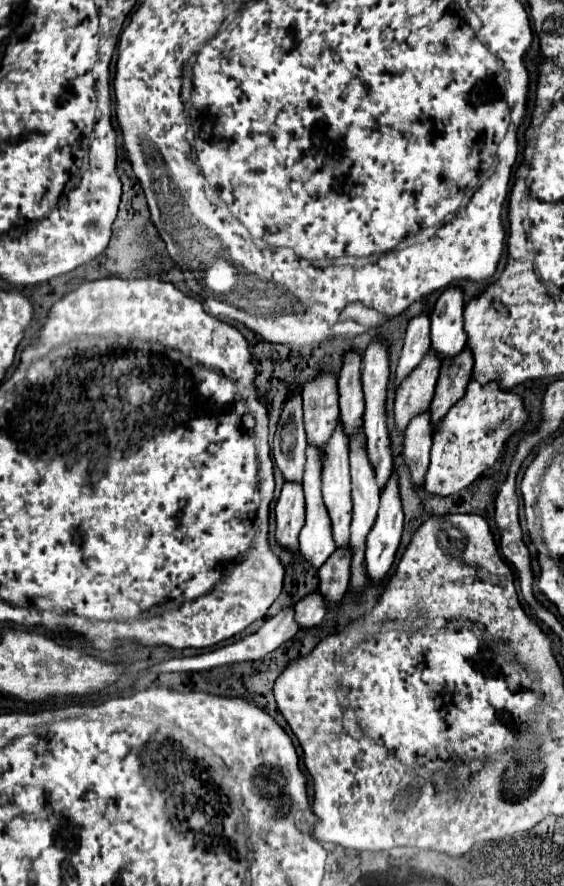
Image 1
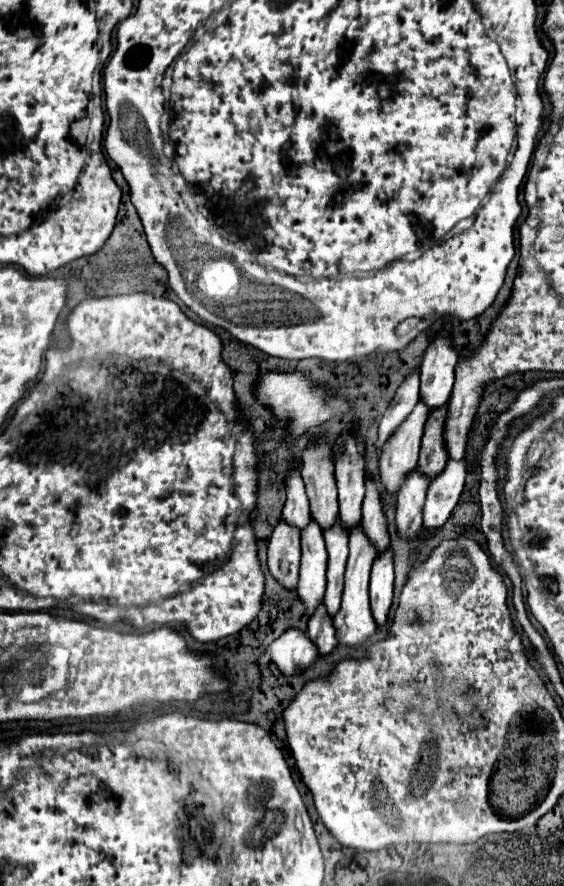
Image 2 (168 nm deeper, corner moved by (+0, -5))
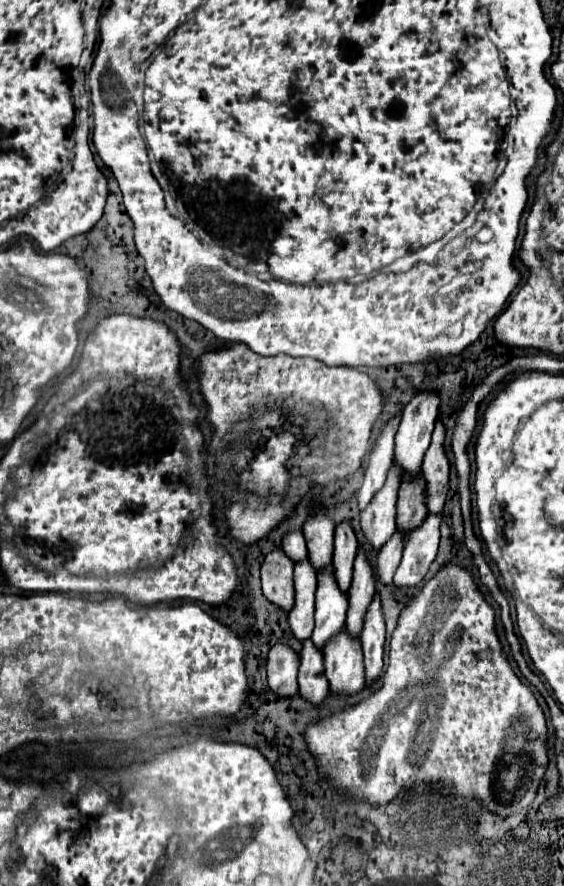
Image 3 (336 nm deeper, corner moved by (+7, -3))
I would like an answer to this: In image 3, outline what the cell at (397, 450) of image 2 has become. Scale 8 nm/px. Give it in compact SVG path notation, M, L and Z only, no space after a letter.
M393 462L387 472L383 488L361 512L361 530L365 532L367 542L373 544L375 548L381 548L397 528L395 516L397 516L399 486L401 486L401 468L397 466L397 462Z

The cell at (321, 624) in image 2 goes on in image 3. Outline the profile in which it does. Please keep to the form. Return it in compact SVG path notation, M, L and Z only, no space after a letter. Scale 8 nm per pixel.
M303 640L299 694L313 704L321 704L329 694L329 682L325 678L325 666L323 666L323 652L313 644L313 640Z

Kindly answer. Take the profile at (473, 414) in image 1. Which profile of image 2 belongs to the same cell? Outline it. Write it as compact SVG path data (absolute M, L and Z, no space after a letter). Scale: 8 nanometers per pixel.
M448 460L444 472L436 480L430 482L426 506L424 506L422 538L428 538L434 530L442 528L442 524L450 518L462 494L464 478L466 478L466 464Z

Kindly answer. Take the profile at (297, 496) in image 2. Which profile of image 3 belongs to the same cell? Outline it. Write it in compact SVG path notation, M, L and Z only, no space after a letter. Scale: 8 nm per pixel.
M291 530L285 532L283 536L283 550L287 556L291 556L295 562L303 560L307 556L307 546L305 546L305 536L301 530Z

